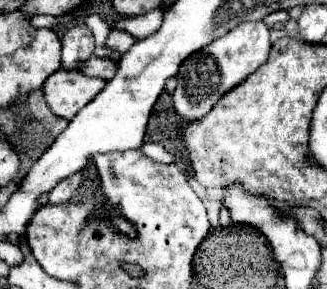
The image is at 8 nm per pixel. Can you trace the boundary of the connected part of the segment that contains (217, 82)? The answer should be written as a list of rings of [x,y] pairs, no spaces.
[[[247,21],[247,23],[239,23],[227,35],[215,39],[211,45],[203,47],[201,51],[185,59],[183,65],[179,67],[177,89],[173,93],[175,111],[183,119],[183,123],[199,121],[199,117],[207,115],[213,109],[213,105],[219,101],[219,97],[223,97],[223,93],[235,89],[235,85],[243,83],[245,77],[255,73],[267,61],[269,49],[271,49],[271,41],[265,23]]]

